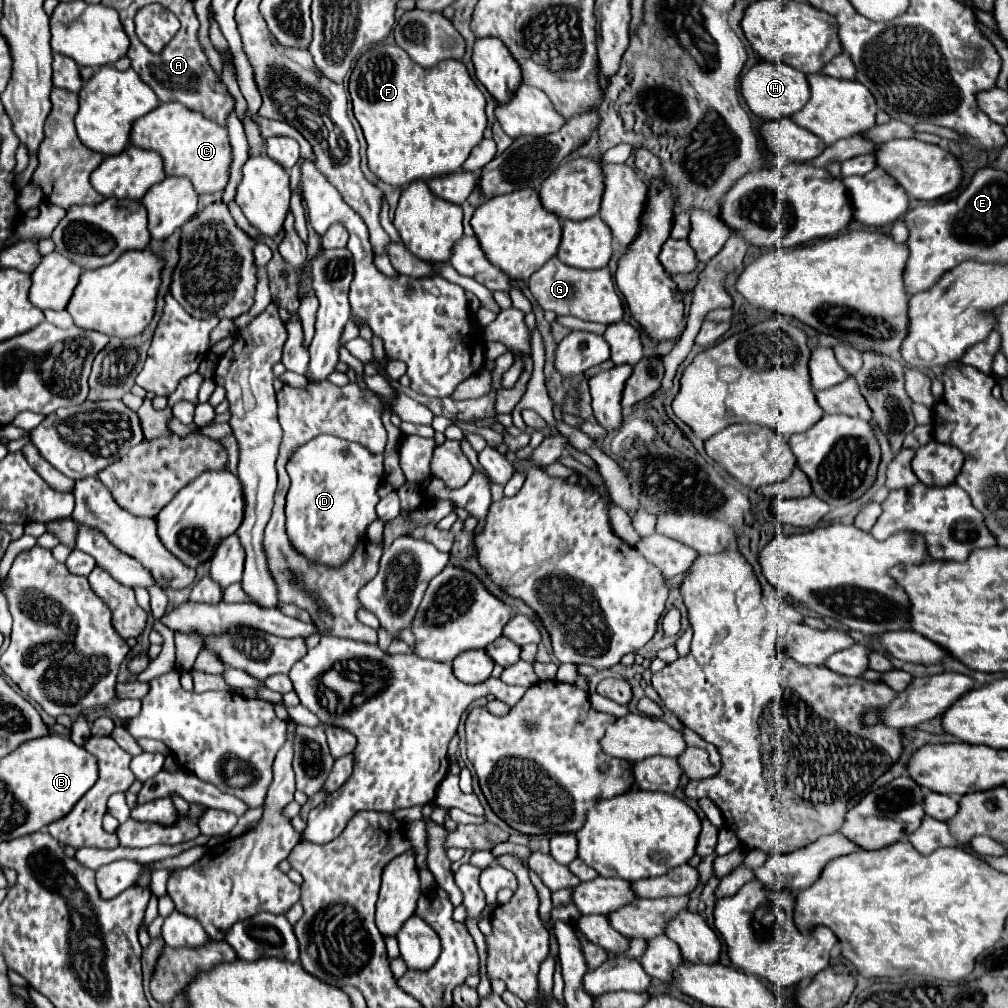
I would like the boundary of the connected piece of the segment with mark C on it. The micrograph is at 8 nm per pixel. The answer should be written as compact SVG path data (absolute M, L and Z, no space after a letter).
M159 104L155 110L141 116L131 128L131 144L157 152L163 158L165 174L189 178L197 194L219 192L227 186L227 168L231 162L227 128L211 124L211 120L205 120L205 116L185 108L183 104Z

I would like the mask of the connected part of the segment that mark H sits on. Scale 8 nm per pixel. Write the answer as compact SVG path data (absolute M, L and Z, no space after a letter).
M757 62L743 78L741 78L741 96L751 114L755 114L763 122L773 122L779 118L787 118L793 112L801 110L809 100L809 84L803 72L789 68L787 64L769 64Z

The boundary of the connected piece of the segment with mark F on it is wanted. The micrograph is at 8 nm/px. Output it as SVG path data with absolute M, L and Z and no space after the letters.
M377 44L355 64L349 80L349 92L353 98L355 118L359 120L367 140L369 170L387 184L403 186L415 180L431 180L455 172L469 158L471 148L483 140L487 126L485 98L471 80L465 64L459 60L443 60L433 68L423 68L399 46Z

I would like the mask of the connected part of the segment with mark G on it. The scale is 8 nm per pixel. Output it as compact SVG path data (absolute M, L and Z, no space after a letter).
M551 258L543 268L539 268L529 278L529 290L537 298L537 302L543 310L553 310L557 316L571 314L581 320L613 324L613 322L621 322L623 314L625 314L625 308L617 294L617 288L611 282L609 268L577 270L577 268L567 268L557 258Z

